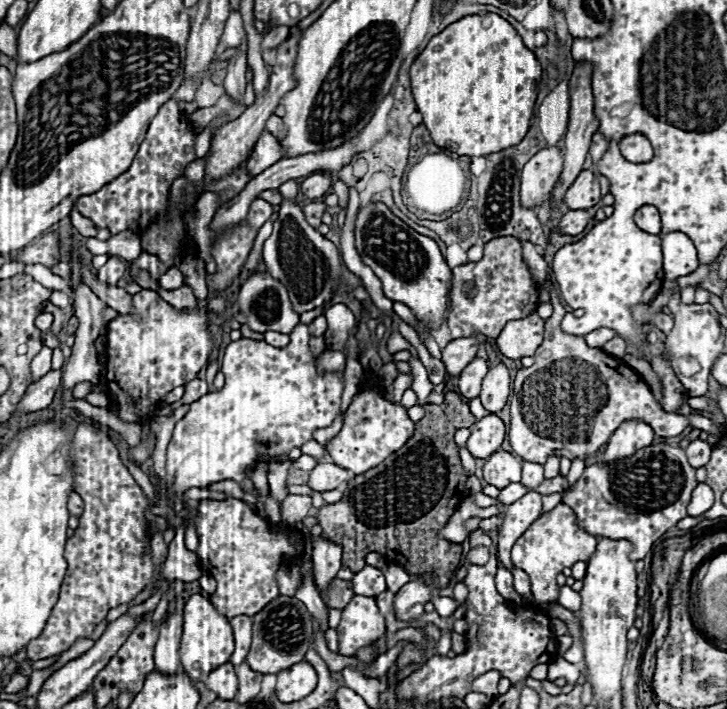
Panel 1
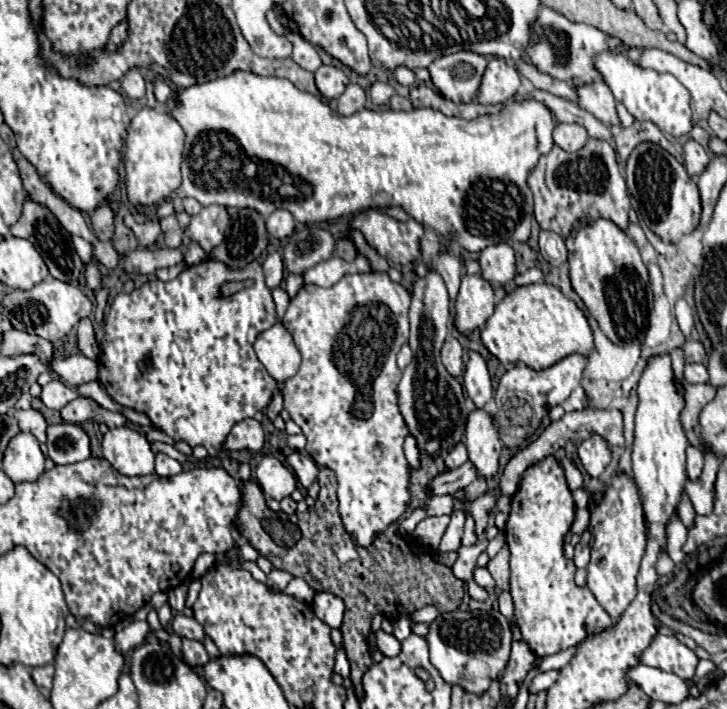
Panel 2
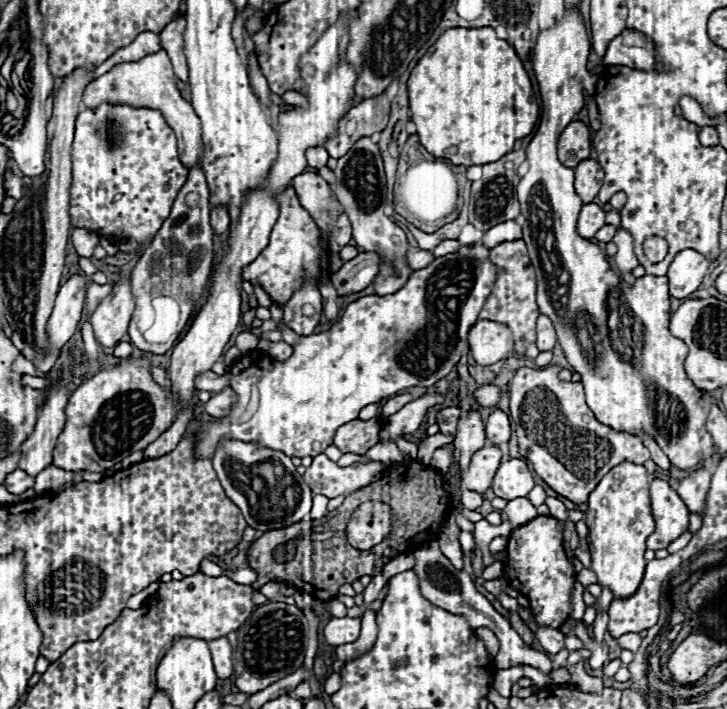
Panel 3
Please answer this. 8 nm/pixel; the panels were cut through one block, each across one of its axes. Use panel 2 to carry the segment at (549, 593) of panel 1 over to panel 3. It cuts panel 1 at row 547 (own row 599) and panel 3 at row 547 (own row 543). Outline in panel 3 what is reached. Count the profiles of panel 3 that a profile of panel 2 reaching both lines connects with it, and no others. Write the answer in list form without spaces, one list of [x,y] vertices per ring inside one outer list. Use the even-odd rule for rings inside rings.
[[[538,516],[528,524],[512,530],[506,546],[504,574],[510,586],[530,600],[530,608],[540,626],[560,628],[570,618],[570,594],[576,582],[576,572],[564,552],[562,528],[556,518]]]

